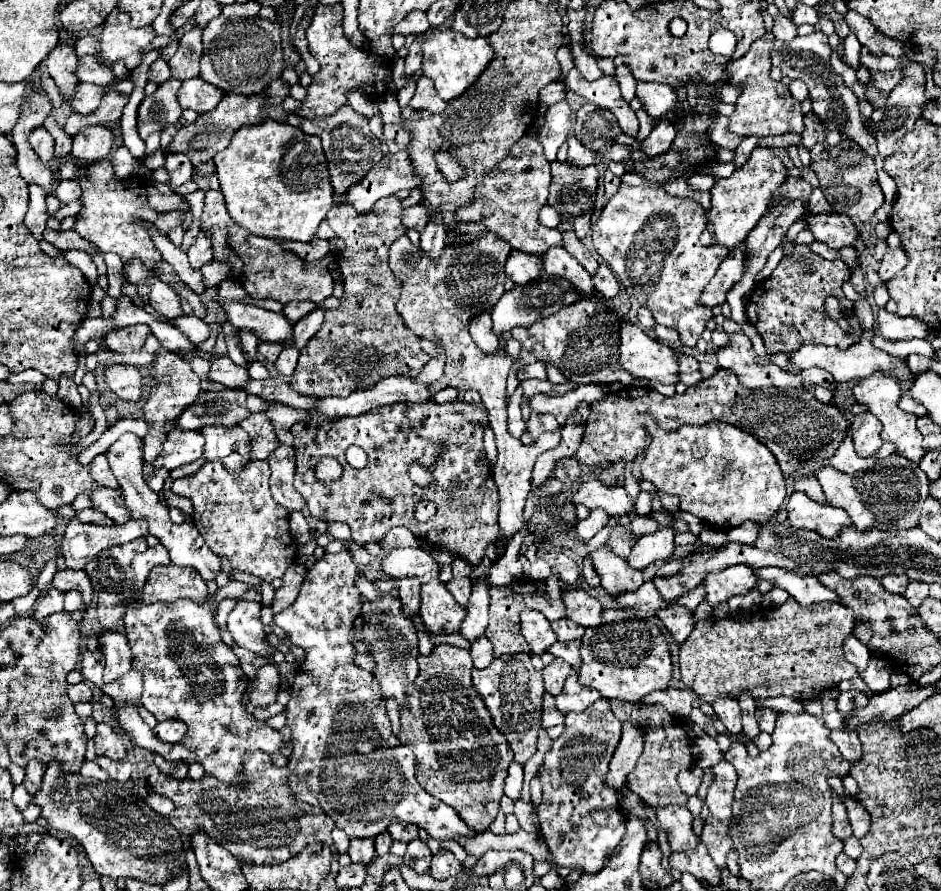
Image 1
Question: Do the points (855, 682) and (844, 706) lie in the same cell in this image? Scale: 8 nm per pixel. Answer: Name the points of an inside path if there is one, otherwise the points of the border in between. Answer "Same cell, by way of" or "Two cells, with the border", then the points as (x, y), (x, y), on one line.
Two cells, with the border (841, 692), (850, 689), (862, 690), (864, 691), (864, 693), (868, 694), (869, 698)

